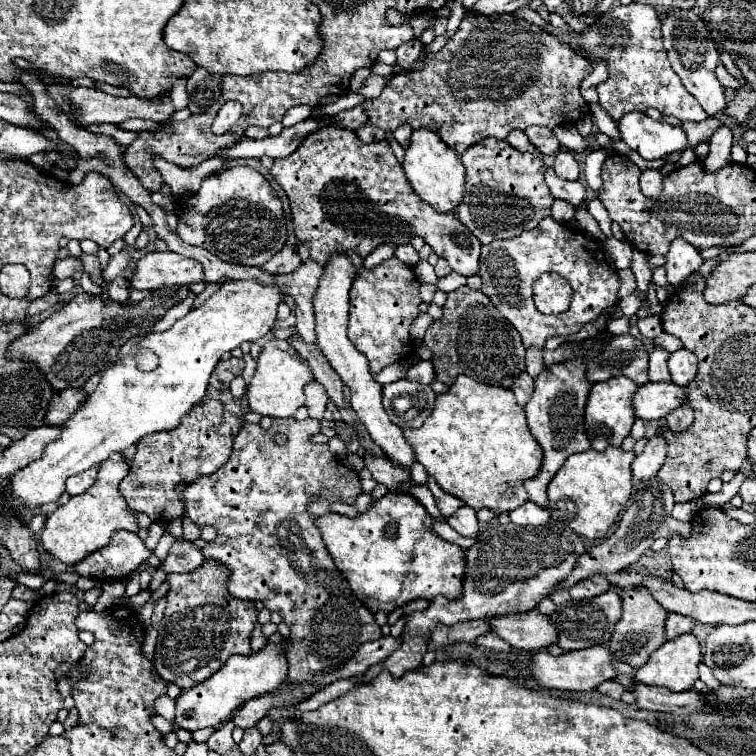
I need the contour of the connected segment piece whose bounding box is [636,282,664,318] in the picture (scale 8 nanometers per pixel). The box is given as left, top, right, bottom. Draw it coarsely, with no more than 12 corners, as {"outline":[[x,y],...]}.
{"outline":[[651,282],[646,300],[636,312],[638,318],[660,316],[664,306],[656,298]]}

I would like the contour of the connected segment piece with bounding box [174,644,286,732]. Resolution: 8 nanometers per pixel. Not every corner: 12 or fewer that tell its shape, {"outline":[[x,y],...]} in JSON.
{"outline":[[284,646],[230,656],[182,690],[174,722],[218,726],[286,678]]}

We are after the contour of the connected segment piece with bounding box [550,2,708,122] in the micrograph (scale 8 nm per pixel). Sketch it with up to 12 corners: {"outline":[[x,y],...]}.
{"outline":[[614,6],[582,32],[550,24],[590,62],[604,60],[600,104],[702,122],[670,68],[652,6]]}

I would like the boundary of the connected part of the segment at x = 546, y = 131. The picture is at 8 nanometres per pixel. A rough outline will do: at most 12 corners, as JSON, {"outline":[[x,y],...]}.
{"outline":[[530,126],[526,130],[542,154],[552,156],[560,142],[550,128]]}

